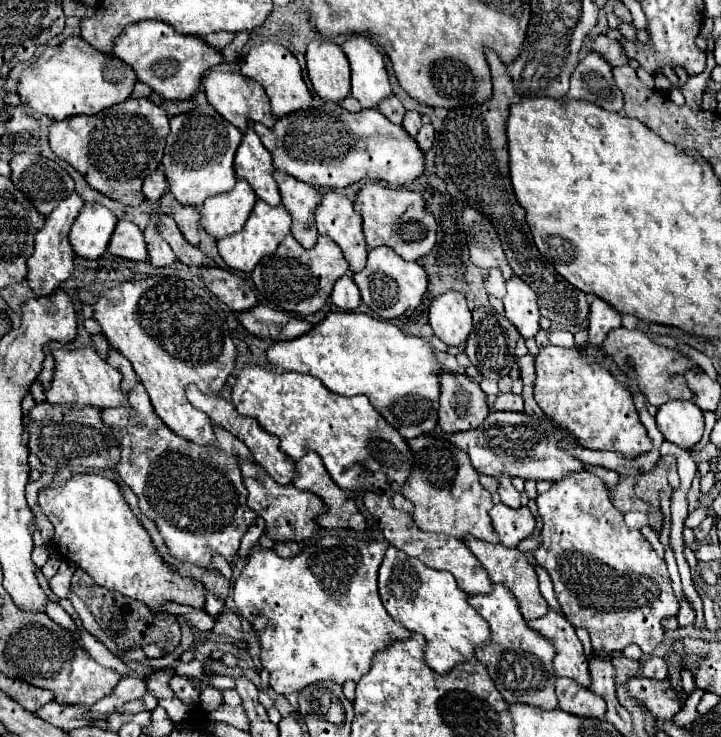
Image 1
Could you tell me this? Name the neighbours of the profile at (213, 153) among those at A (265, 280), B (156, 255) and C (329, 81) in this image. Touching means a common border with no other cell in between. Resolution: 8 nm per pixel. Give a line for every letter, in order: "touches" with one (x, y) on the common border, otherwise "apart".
A: apart
B: apart
C: apart

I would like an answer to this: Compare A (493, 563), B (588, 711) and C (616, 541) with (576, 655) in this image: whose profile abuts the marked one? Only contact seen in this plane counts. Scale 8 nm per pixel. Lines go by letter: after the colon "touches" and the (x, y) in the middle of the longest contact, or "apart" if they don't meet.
A: touches (540, 617)
B: touches (575, 681)
C: touches (568, 621)

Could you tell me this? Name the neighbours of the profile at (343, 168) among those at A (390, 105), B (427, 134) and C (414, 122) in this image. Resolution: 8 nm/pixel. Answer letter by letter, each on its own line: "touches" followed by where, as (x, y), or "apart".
A: touches (386, 118)
B: touches (418, 146)
C: touches (407, 132)

